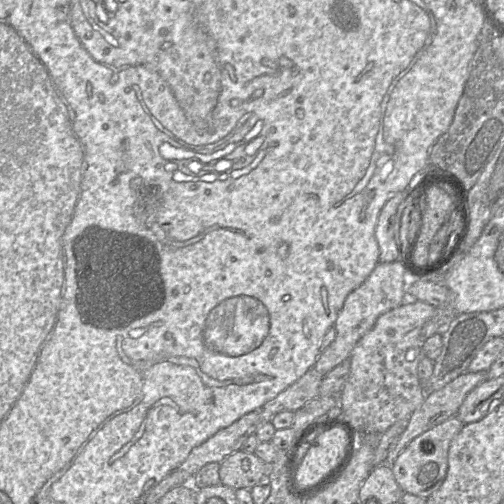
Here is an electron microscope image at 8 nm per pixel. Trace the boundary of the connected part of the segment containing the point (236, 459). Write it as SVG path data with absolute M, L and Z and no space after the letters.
M236 451L226 457L219 467L220 483L235 489L251 489L265 475L268 466L254 453Z

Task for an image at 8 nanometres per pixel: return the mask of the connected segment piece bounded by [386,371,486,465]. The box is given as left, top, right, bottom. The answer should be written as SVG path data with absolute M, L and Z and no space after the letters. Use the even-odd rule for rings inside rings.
M466 371L443 388L426 394L423 403L410 415L407 428L389 452L386 464L391 465L414 438L456 416L467 394L485 379L485 373Z

